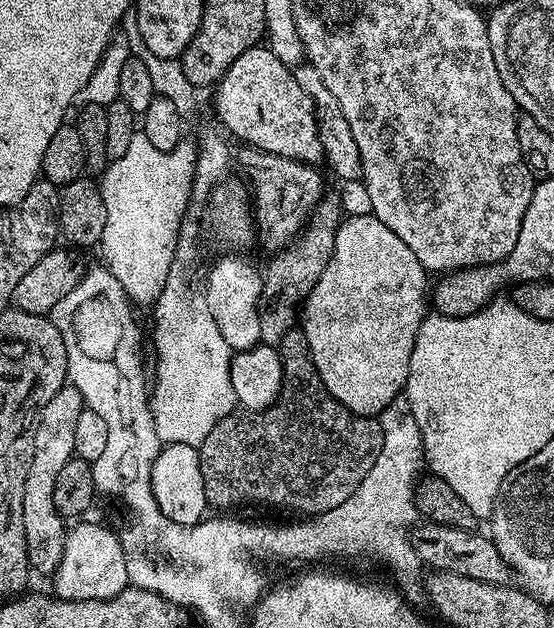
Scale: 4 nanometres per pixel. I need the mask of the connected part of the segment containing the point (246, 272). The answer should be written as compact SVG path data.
M226 255L220 258L204 281L205 303L220 335L233 352L253 349L261 342L258 299L262 294L262 276L242 255Z

